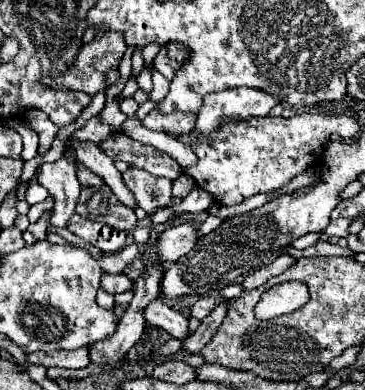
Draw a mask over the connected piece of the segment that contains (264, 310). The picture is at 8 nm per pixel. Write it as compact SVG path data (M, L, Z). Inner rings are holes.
M287 281L287 283L275 285L263 293L261 301L255 307L255 315L259 319L271 319L271 317L277 317L277 315L303 307L307 303L307 299L309 299L309 291L307 291L305 283Z

